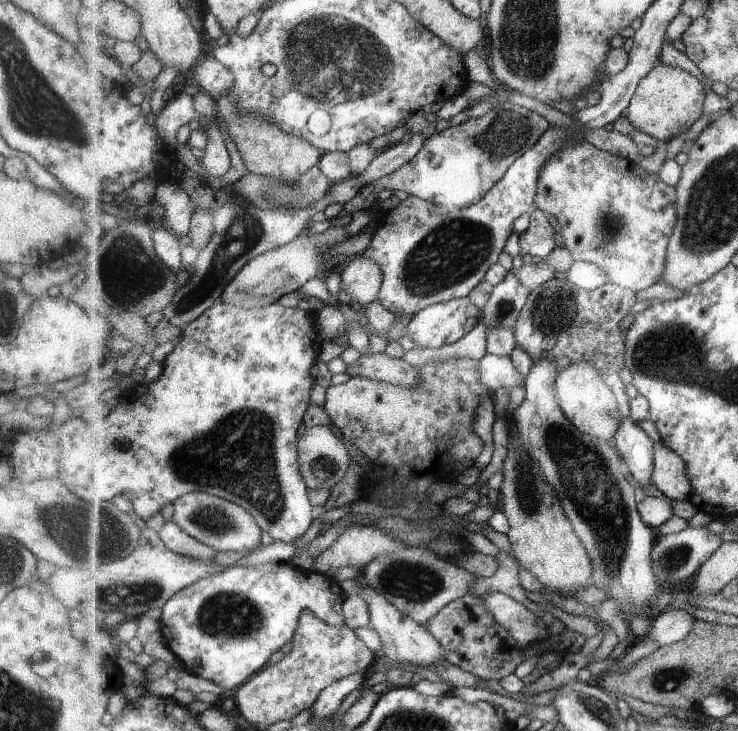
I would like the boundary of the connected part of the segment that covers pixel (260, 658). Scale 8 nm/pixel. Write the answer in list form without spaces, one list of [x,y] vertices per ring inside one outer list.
[[[267,563],[254,567],[235,564],[228,571],[198,580],[175,594],[162,608],[159,630],[165,645],[175,654],[184,670],[211,680],[223,690],[235,690],[265,668],[277,650],[292,642],[305,611],[311,611],[332,627],[345,627],[344,601],[341,586],[331,576],[300,569],[289,563]]]

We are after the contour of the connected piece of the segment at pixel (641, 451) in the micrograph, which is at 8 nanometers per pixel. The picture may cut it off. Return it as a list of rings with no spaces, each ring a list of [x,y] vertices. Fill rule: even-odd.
[[[630,414],[622,417],[614,445],[639,484],[652,483],[655,443]]]

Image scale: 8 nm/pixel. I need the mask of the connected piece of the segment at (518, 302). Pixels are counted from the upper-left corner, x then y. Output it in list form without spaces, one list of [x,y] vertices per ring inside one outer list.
[[[509,270],[507,276],[494,286],[491,298],[482,309],[482,320],[486,322],[487,330],[495,327],[514,328],[531,291],[513,270]]]

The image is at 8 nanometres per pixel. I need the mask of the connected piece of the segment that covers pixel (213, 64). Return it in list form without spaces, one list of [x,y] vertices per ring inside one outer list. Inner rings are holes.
[[[210,53],[200,58],[191,73],[191,79],[201,90],[207,91],[215,101],[228,95],[236,81],[235,75]]]

